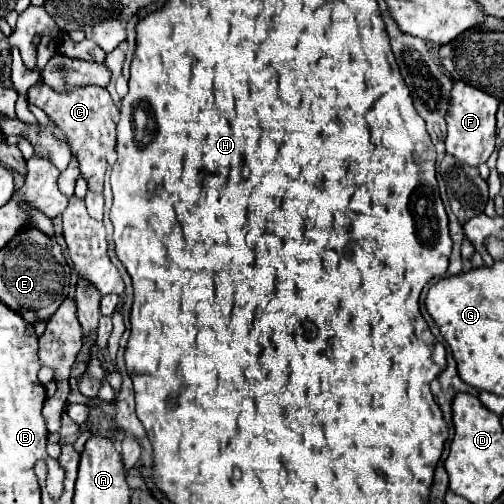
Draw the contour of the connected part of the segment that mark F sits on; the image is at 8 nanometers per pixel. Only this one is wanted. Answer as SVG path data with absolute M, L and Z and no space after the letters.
M454 82L450 96L450 112L446 112L446 124L448 124L446 152L454 156L458 162L468 166L484 164L496 150L496 112L498 112L498 100L494 96L470 84Z

